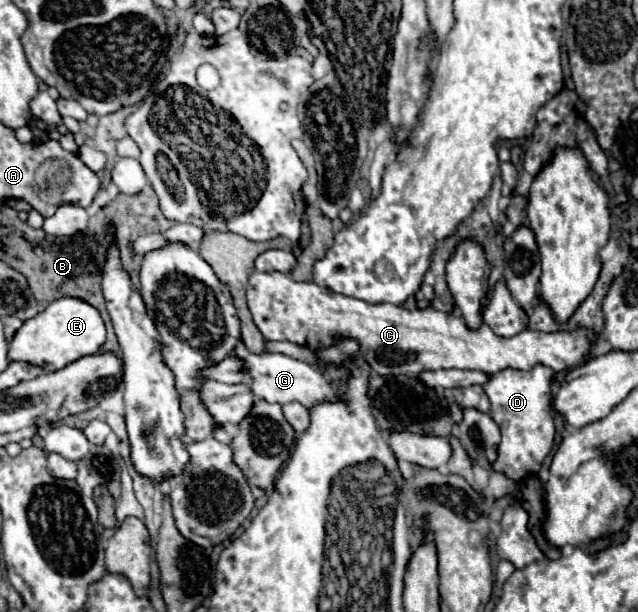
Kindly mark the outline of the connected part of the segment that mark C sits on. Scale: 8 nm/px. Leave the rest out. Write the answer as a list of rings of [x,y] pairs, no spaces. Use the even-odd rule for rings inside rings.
[[[255,271],[249,275],[247,303],[257,329],[267,341],[327,347],[341,337],[355,337],[361,343],[361,353],[371,363],[373,373],[379,375],[417,375],[437,369],[495,373],[505,367],[531,369],[537,363],[543,363],[553,371],[563,371],[579,365],[589,353],[589,341],[579,333],[541,333],[527,329],[513,337],[497,337],[485,323],[477,331],[467,329],[457,307],[447,315],[433,307],[407,311],[389,303],[371,305],[361,299],[333,293],[313,281],[293,281],[291,275],[277,271]]]

